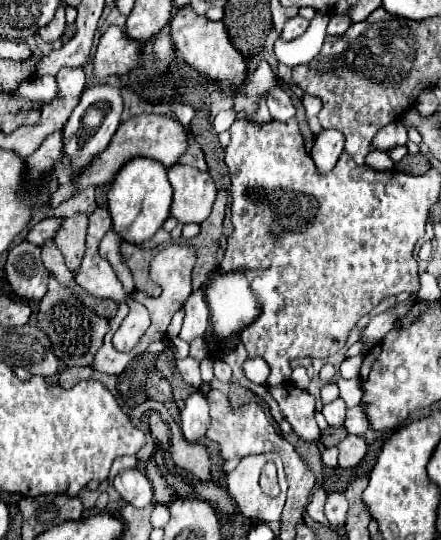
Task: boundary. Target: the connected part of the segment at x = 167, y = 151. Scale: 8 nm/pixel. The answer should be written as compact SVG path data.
M143 114L143 116L135 116L127 122L123 122L117 132L113 134L113 140L111 144L107 146L105 154L97 156L95 162L91 164L89 172L83 174L81 178L71 178L71 170L67 166L67 162L61 162L57 166L57 178L59 178L59 188L55 194L51 194L49 198L49 204L51 206L57 206L61 204L63 200L71 198L75 192L79 190L85 190L87 186L99 186L99 184L109 184L115 180L117 172L133 158L151 158L151 160L157 160L161 162L165 168L169 166L175 166L179 162L179 158L185 154L185 150L189 148L189 136L191 136L191 130L189 126L183 126L181 122L173 120L171 116L157 116L157 114Z

